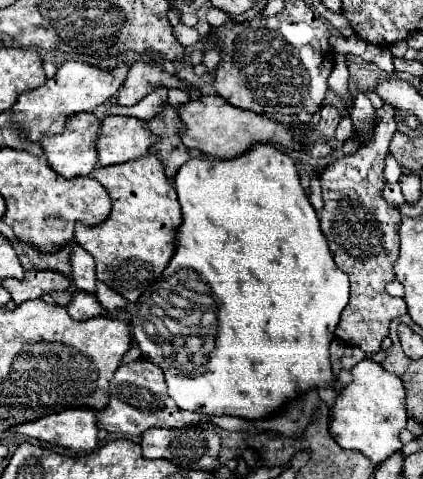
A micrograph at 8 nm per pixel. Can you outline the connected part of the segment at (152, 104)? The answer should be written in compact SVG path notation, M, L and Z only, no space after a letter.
M159 87L159 89L155 89L155 91L134 106L123 107L119 104L111 105L110 114L132 116L143 119L143 121L149 121L149 119L153 119L155 115L159 115L159 113L163 111L163 107L167 105L167 92L168 89L165 89L165 87Z

